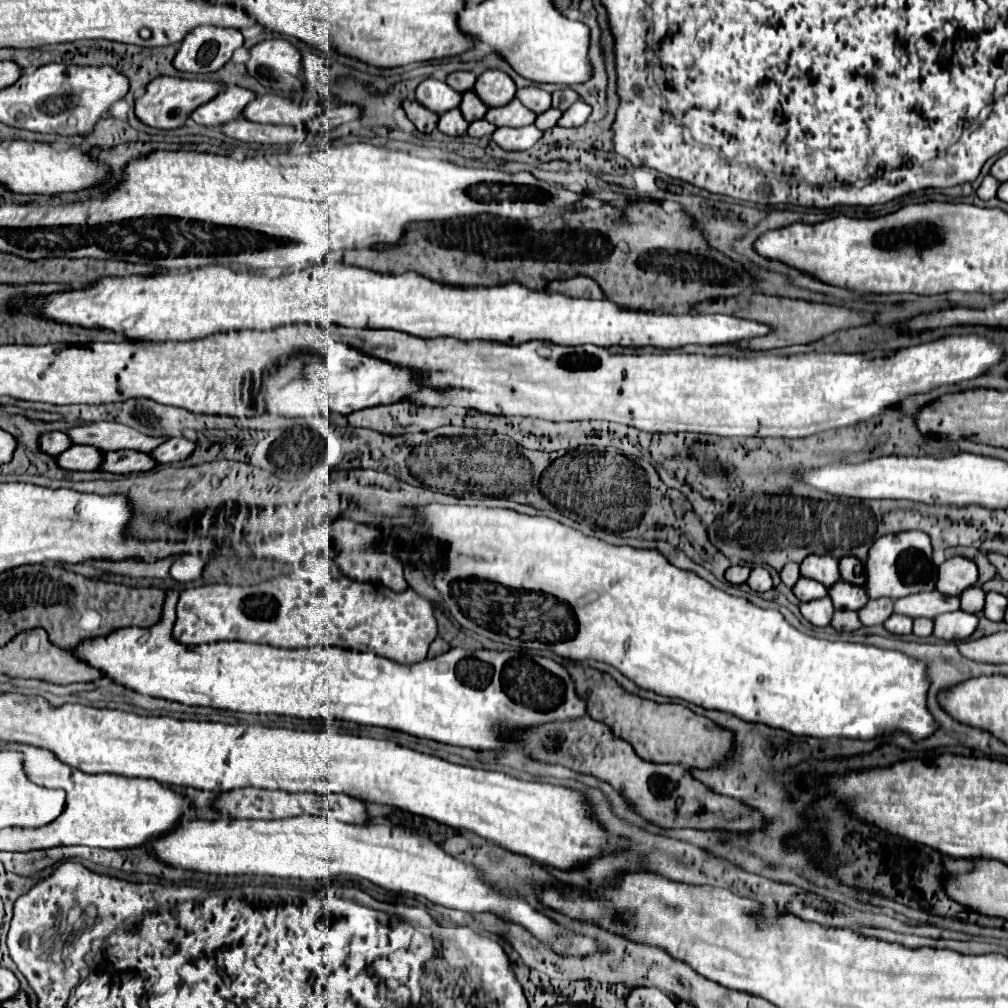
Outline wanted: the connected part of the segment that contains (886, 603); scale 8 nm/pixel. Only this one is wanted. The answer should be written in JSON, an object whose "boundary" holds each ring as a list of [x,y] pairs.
{"boundary":[[[877,598],[877,600],[869,600],[865,608],[859,610],[859,620],[863,622],[863,626],[875,626],[875,624],[883,624],[891,614],[893,614],[893,600]]]}

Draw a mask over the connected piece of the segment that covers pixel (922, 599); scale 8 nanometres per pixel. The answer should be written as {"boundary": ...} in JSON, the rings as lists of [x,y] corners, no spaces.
{"boundary":[[[921,592],[895,600],[895,612],[911,618],[935,618],[945,612],[955,612],[961,608],[961,600],[957,596],[943,596],[941,592]]]}

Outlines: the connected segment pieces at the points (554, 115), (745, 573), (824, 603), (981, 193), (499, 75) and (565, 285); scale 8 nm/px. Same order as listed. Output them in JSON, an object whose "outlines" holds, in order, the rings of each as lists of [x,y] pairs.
{"outlines":[[[[549,108],[549,110],[545,110],[545,112],[541,112],[539,116],[537,116],[537,120],[535,120],[535,126],[539,128],[539,130],[549,130],[549,128],[553,128],[555,124],[557,124],[557,120],[561,118],[561,110],[557,110],[557,108]]],[[[731,566],[731,568],[725,572],[725,578],[727,578],[731,584],[743,584],[743,582],[749,578],[749,572],[751,572],[749,566]]],[[[819,598],[819,600],[811,600],[799,606],[801,614],[813,624],[813,626],[829,626],[831,624],[831,616],[835,614],[835,608],[831,604],[831,598]]],[[[987,174],[983,178],[983,182],[981,182],[981,186],[977,188],[977,196],[981,200],[989,200],[989,198],[993,198],[997,194],[997,188],[999,188],[999,182],[991,174]]],[[[485,70],[475,84],[477,96],[487,106],[503,106],[515,98],[517,86],[515,82],[501,70]]],[[[573,276],[567,280],[555,280],[547,286],[549,292],[561,292],[565,296],[573,298],[603,298],[605,294],[601,292],[599,284],[587,276]]]]}

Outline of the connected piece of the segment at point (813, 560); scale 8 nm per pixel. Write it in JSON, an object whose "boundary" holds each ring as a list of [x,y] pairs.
{"boundary":[[[807,556],[801,562],[801,574],[805,578],[817,580],[823,586],[831,588],[831,584],[841,580],[841,572],[839,572],[839,560],[835,560],[833,556]]]}

